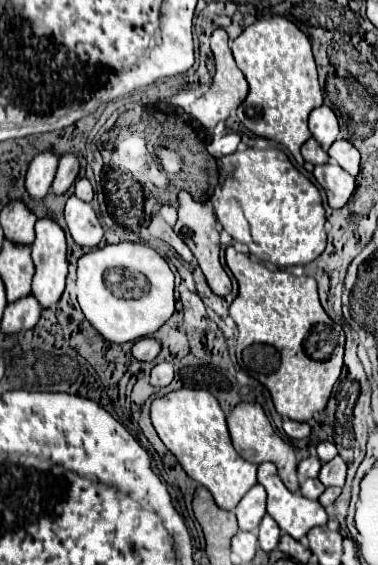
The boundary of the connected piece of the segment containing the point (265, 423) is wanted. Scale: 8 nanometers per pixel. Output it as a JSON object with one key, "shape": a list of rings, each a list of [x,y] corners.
{"shape":[[[239,403],[227,417],[227,425],[229,425],[229,433],[233,439],[233,447],[235,451],[249,463],[263,463],[263,461],[271,461],[277,465],[277,473],[283,481],[283,485],[291,491],[297,493],[299,491],[299,481],[297,481],[297,457],[295,451],[289,443],[285,443],[275,429],[271,427],[263,407],[259,403]]]}

